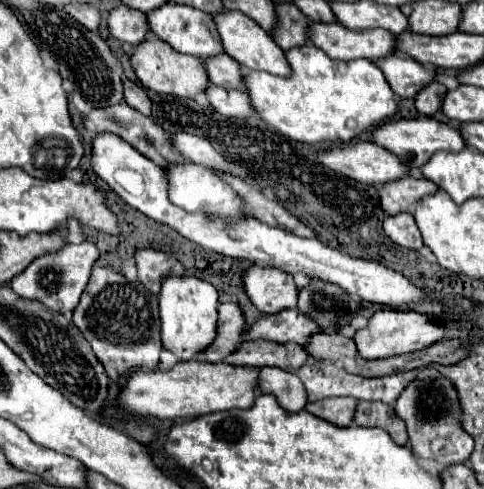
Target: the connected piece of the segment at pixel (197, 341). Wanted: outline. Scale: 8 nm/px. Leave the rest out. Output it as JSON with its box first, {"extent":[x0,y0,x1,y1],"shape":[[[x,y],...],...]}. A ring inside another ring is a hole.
{"extent":[158,275,218,361],"shape":[[[194,275],[166,277],[158,293],[158,305],[162,321],[162,343],[166,349],[174,351],[180,361],[190,361],[196,351],[206,349],[214,341],[218,317],[218,291],[212,283],[202,281]]]}

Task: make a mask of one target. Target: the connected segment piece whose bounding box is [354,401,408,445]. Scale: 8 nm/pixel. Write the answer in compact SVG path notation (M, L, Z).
M358 401L354 423L362 427L382 427L388 431L394 443L404 445L408 441L406 423L396 415L394 407L382 401Z

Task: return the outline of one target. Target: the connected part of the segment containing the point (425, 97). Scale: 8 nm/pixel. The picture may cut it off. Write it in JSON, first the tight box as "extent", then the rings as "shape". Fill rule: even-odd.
{"extent":[416,81,446,117],"shape":[[[438,81],[430,83],[430,87],[426,87],[426,91],[420,91],[416,97],[416,109],[422,115],[432,117],[434,113],[438,113],[442,109],[442,99],[446,97],[446,87]]]}

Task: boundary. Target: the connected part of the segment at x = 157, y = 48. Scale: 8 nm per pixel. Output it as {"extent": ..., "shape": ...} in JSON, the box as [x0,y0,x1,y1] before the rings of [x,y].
{"extent":[130,37,210,99],"shape":[[[150,37],[148,41],[140,43],[130,57],[130,63],[140,79],[140,83],[156,93],[166,93],[166,95],[176,95],[182,99],[192,99],[198,93],[204,93],[210,87],[210,79],[206,75],[206,65],[202,59],[192,57],[192,55],[182,55],[174,51],[166,41]]]}

